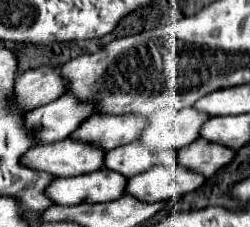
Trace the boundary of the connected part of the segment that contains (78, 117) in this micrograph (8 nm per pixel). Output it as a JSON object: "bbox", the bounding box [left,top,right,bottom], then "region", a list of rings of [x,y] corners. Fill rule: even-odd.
{"bbox":[26,92,98,144],"region":[[[68,92],[56,102],[38,106],[28,112],[26,124],[36,132],[36,138],[40,138],[44,144],[50,144],[68,138],[82,122],[96,114],[98,108],[94,102],[78,100],[74,94]]]}

